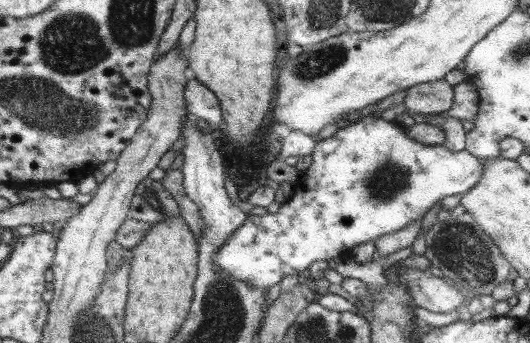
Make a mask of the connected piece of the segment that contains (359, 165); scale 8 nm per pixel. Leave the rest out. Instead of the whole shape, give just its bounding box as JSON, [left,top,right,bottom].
[212,119,483,293]

